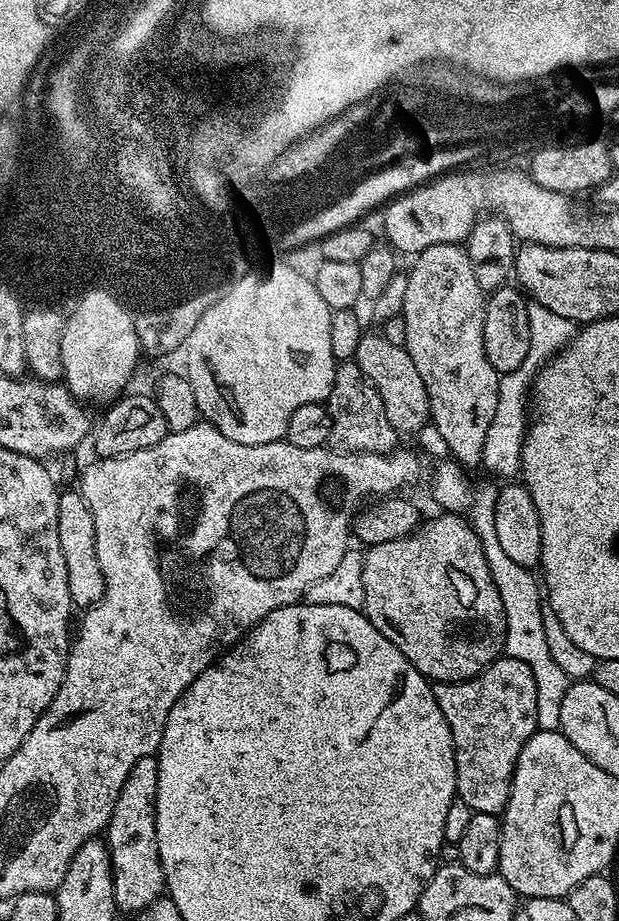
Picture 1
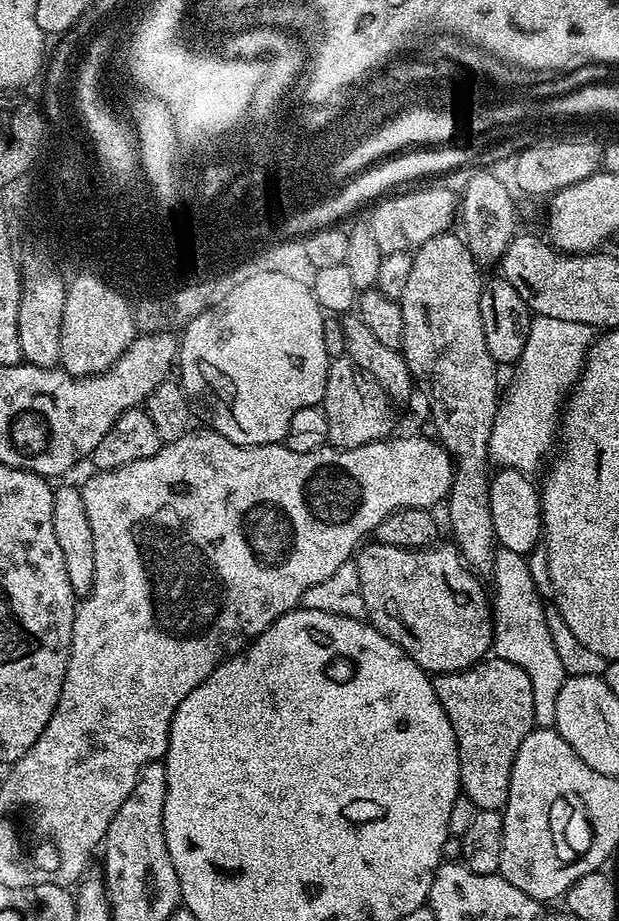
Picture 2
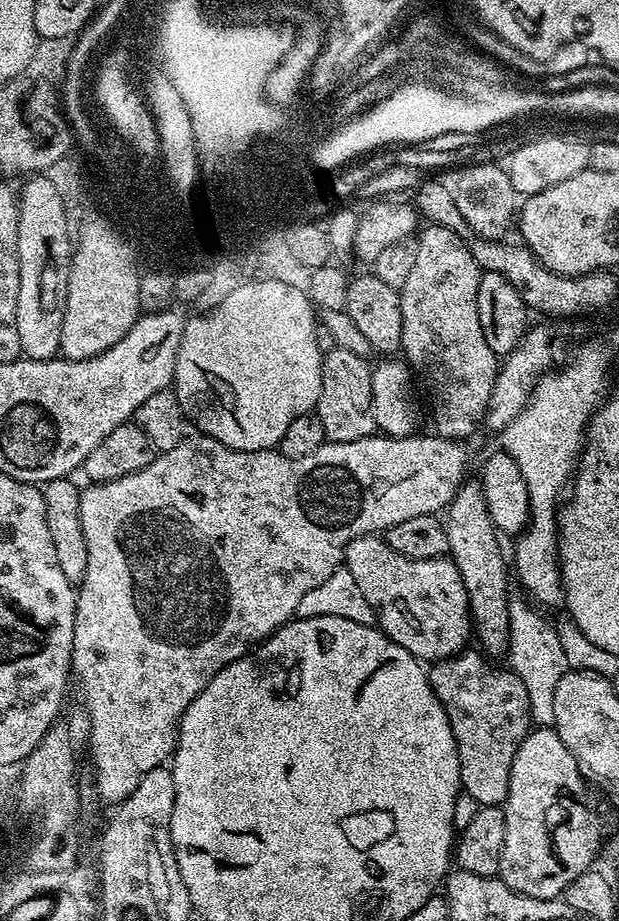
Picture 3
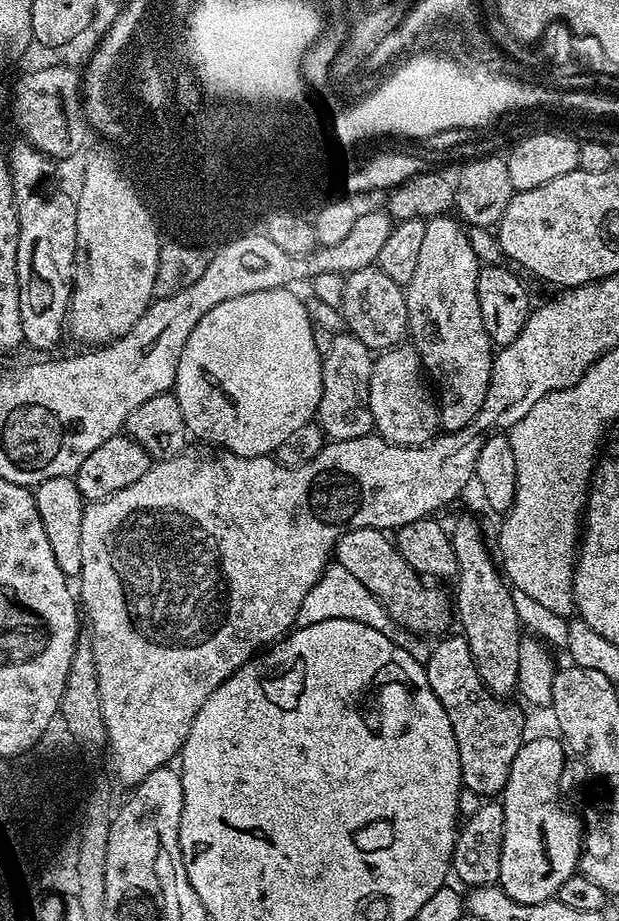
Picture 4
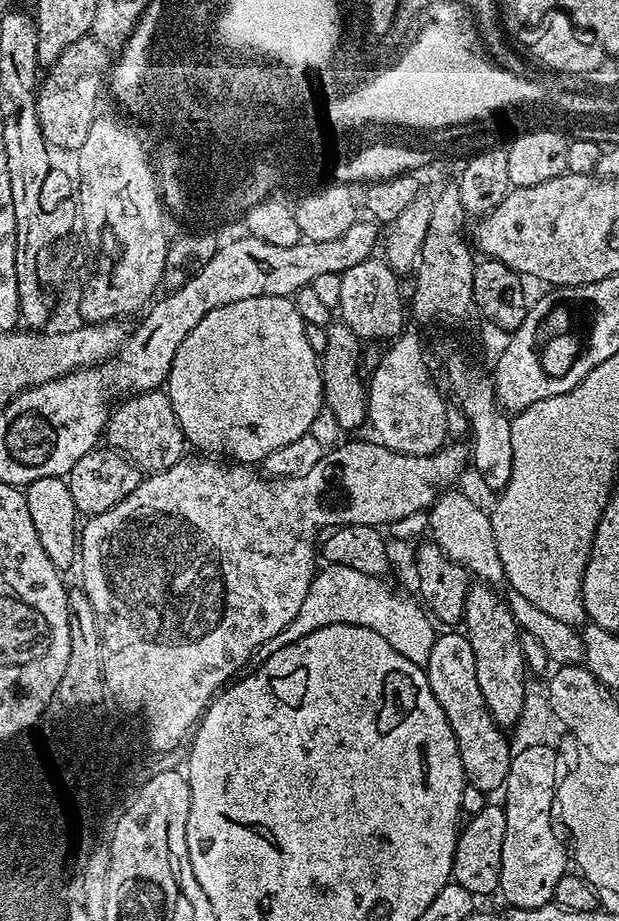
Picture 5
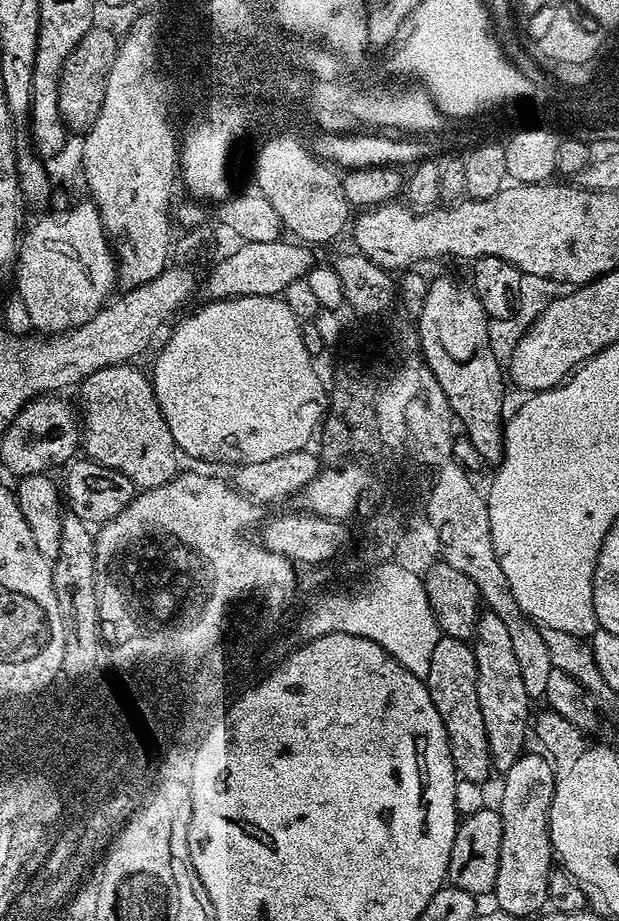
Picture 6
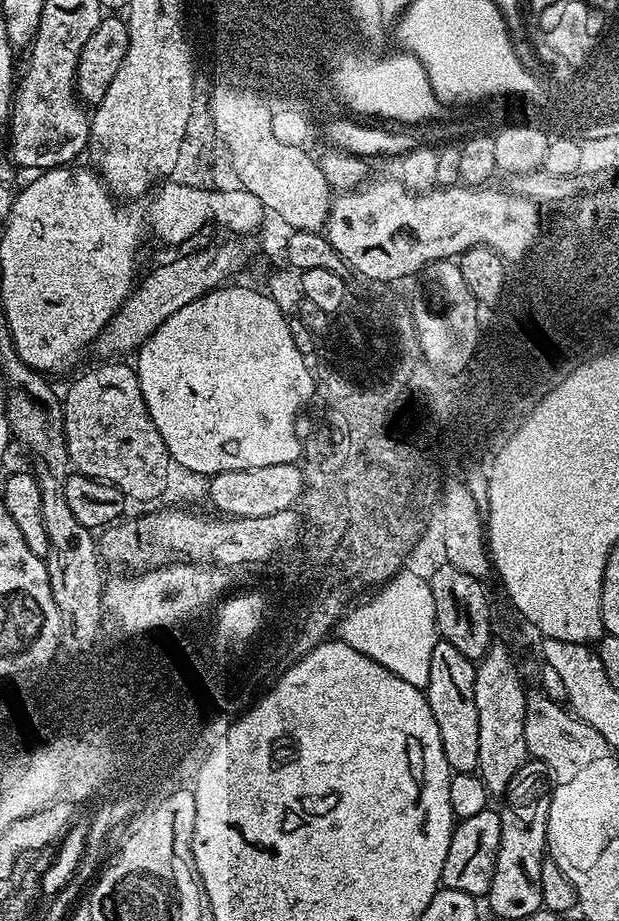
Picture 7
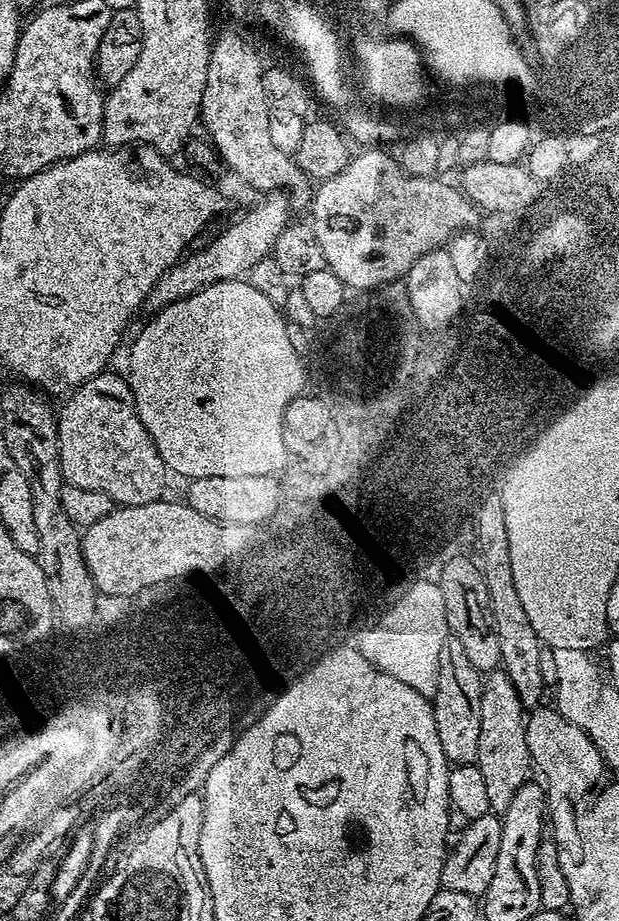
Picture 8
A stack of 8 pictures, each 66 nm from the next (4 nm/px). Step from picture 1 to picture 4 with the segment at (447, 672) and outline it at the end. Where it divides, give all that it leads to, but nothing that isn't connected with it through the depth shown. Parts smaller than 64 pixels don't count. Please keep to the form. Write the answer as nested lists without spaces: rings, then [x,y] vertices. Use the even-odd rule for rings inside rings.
[[[379,528],[350,530],[342,534],[342,538],[336,543],[334,556],[337,560],[344,561],[351,572],[359,577],[362,586],[366,586],[370,594],[380,599],[393,625],[424,638],[436,638],[447,633],[448,619],[451,621],[454,616],[449,597],[448,600],[444,597],[443,590],[436,585],[439,583],[426,582],[425,577],[414,571],[400,557],[395,543],[384,536],[387,535]]]

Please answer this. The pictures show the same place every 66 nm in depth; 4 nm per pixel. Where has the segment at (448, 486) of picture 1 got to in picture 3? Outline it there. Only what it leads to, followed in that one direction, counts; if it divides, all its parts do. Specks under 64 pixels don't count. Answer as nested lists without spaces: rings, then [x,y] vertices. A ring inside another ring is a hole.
[[[516,596],[509,599],[508,617],[508,660],[509,669],[518,674],[529,695],[531,714],[529,719],[537,727],[551,727],[554,720],[554,692],[558,682],[570,669],[563,653],[562,644],[558,639],[555,625],[538,612],[531,603],[526,604]]]

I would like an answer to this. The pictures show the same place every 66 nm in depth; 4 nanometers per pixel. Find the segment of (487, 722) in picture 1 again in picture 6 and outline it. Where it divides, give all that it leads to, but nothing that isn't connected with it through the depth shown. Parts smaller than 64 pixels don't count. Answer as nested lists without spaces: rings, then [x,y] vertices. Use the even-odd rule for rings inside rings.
[[[441,635],[438,646],[434,646],[434,654],[430,658],[430,670],[426,677],[428,693],[446,726],[446,734],[450,742],[450,754],[456,767],[457,777],[475,784],[484,784],[487,781],[487,776],[493,775],[494,769],[486,736],[486,722],[482,722],[482,706],[478,706],[477,682],[478,670],[476,669],[476,654],[473,645],[467,640]]]

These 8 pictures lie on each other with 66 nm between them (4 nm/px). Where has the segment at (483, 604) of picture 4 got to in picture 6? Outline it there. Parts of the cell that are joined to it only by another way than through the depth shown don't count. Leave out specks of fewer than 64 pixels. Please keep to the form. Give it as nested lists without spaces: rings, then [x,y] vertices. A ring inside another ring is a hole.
[[[481,611],[480,621],[476,623],[474,651],[478,670],[478,706],[482,706],[482,722],[486,722],[492,767],[497,773],[503,774],[510,770],[510,766],[514,766],[516,759],[525,751],[524,739],[530,736],[530,699],[522,682],[509,631],[505,623],[490,611]]]

